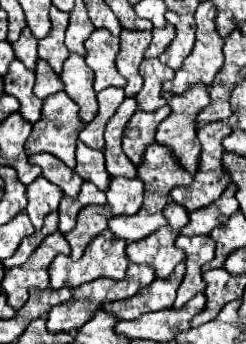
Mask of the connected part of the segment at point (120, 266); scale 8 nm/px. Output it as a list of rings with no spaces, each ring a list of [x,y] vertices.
[[[107,229],[103,231],[101,235],[97,235],[85,249],[83,257],[79,261],[73,261],[71,257],[67,255],[57,255],[49,267],[49,275],[51,275],[51,287],[53,289],[61,289],[63,285],[75,289],[83,283],[89,283],[93,279],[99,279],[99,277],[109,277],[109,279],[123,279],[125,277],[125,271],[129,267],[129,259],[125,255],[125,241],[123,239],[115,239],[115,235]]]

